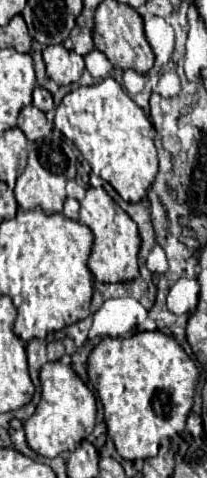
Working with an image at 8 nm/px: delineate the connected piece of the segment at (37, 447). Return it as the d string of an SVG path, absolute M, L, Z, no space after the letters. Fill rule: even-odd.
M59 361L43 365L41 383L43 383L41 401L35 413L25 423L25 435L33 451L37 451L43 457L57 457L65 451L73 451L83 439L91 435L97 417L97 401L95 395L73 371L73 367Z

